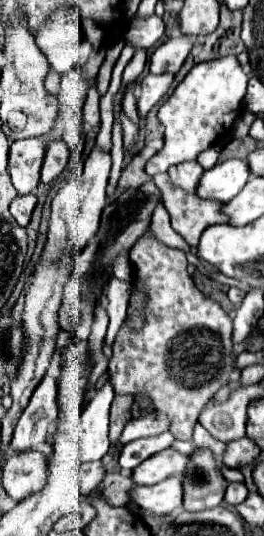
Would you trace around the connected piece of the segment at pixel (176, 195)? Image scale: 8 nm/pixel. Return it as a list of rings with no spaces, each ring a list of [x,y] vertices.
[[[156,174],[154,184],[160,188],[164,206],[170,214],[172,228],[190,244],[198,246],[202,232],[212,224],[224,224],[230,218],[222,212],[224,204],[214,200],[204,200],[194,194],[186,194],[176,186],[170,186],[166,174]]]

